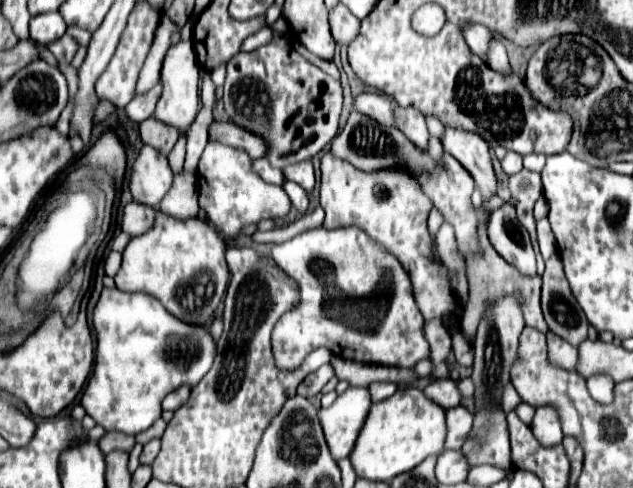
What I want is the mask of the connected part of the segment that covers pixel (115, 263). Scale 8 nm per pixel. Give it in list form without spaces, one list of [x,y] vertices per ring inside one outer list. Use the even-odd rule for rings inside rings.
[[[114,250],[106,256],[106,260],[104,260],[104,272],[106,272],[108,276],[114,276],[114,274],[118,272],[118,268],[120,268],[120,258],[122,258],[122,254],[120,254],[120,252],[114,252]]]

